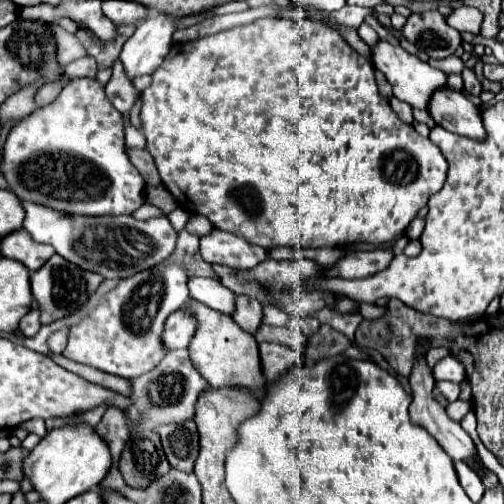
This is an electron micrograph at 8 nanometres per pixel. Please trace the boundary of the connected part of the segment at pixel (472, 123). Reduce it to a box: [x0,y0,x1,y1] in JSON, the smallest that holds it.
[429,88,487,142]

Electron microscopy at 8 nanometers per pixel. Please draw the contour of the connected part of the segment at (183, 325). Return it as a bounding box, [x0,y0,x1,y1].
[163,310,195,350]

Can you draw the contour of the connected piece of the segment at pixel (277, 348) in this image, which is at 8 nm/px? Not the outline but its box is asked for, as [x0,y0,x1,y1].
[259,344,303,382]

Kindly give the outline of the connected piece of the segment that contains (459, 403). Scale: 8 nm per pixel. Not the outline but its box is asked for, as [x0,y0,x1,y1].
[447,400,469,422]

